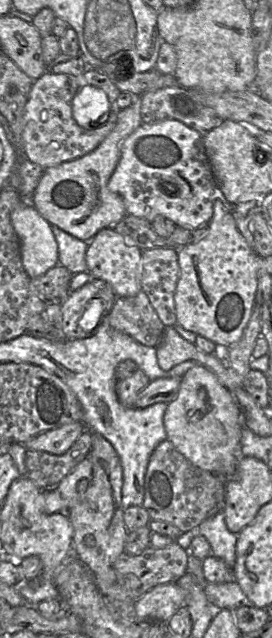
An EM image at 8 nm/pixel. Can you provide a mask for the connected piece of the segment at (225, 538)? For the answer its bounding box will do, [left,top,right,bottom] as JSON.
[176,510,238,569]

